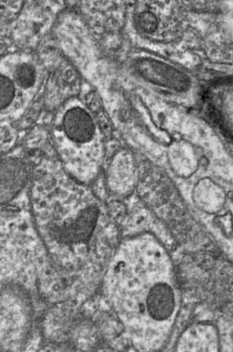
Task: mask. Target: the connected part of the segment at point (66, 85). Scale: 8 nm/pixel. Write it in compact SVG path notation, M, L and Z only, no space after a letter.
M65 57L56 69L48 72L43 106L45 111L55 112L67 99L78 96L83 79Z

